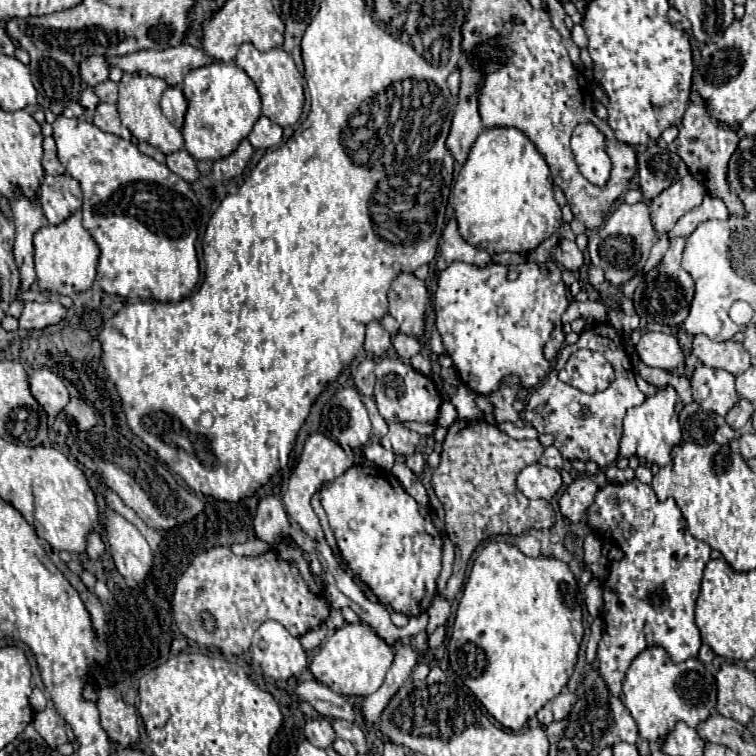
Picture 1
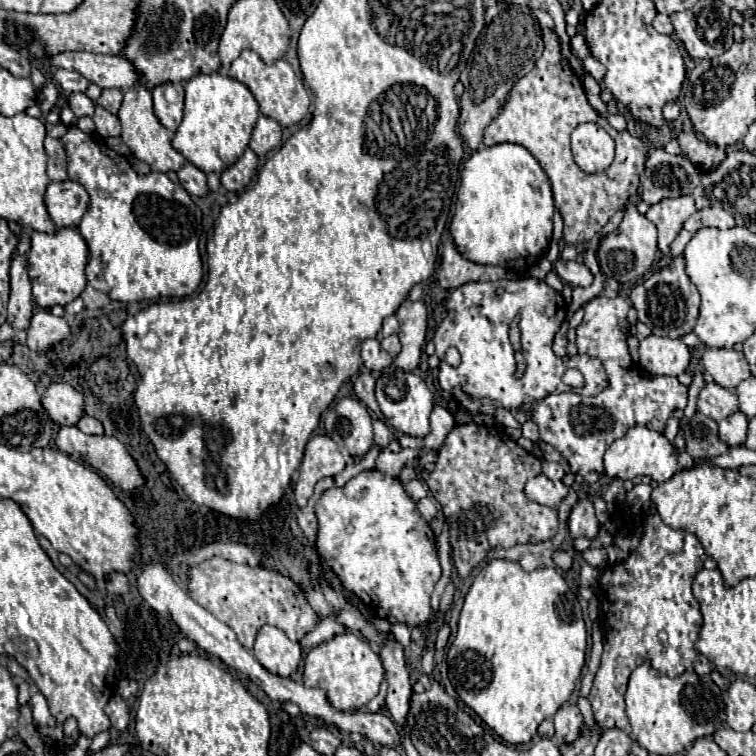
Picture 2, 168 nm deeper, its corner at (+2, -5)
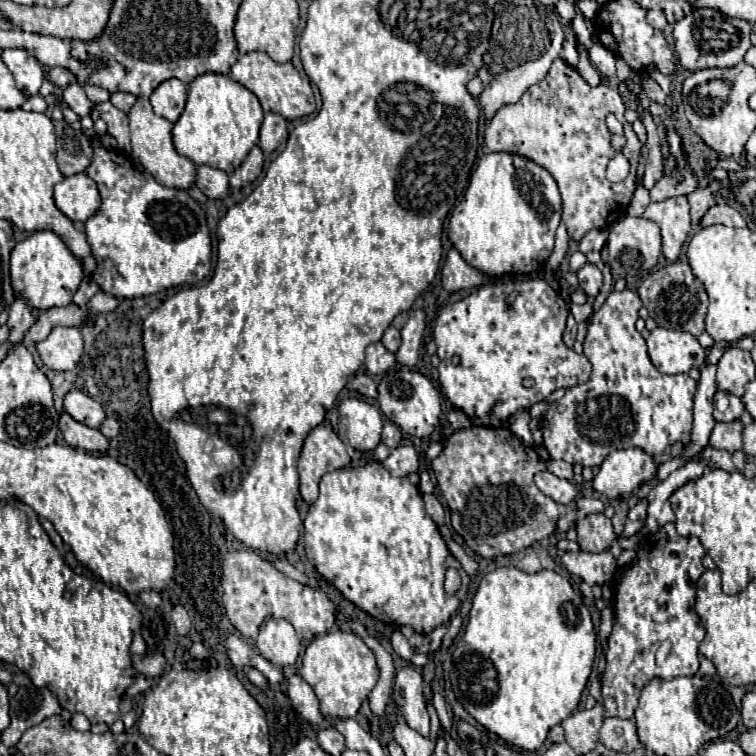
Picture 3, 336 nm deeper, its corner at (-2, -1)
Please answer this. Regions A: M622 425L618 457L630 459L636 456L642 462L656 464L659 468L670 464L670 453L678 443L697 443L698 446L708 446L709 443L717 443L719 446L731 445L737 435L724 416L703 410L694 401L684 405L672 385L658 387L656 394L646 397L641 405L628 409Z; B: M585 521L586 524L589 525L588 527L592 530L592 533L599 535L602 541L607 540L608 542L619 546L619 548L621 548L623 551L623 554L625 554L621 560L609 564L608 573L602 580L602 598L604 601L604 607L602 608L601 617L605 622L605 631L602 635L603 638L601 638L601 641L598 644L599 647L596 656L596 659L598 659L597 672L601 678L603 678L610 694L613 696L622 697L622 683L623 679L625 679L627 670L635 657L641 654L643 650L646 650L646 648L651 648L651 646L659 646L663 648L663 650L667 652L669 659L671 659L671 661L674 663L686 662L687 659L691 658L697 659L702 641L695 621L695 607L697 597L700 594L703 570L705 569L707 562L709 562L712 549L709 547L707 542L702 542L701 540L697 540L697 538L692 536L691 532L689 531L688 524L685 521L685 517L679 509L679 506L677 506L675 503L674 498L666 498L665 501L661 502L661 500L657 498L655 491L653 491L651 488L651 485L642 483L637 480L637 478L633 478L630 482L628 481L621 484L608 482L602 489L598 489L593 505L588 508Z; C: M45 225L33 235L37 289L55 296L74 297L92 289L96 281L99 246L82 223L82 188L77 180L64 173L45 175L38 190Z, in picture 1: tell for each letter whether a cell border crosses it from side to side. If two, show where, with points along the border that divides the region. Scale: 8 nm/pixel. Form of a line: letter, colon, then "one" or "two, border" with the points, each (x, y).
A: two, border (684, 405), (679, 412), (682, 441)
B: one
C: two, border (80, 210), (73, 212), (56, 224), (46, 223)

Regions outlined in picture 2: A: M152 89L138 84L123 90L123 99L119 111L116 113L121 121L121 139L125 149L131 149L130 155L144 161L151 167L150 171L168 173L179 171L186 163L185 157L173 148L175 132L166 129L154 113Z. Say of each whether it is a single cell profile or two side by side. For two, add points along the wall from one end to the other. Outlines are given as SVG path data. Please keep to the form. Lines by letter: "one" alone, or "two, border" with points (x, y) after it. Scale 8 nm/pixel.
A: one

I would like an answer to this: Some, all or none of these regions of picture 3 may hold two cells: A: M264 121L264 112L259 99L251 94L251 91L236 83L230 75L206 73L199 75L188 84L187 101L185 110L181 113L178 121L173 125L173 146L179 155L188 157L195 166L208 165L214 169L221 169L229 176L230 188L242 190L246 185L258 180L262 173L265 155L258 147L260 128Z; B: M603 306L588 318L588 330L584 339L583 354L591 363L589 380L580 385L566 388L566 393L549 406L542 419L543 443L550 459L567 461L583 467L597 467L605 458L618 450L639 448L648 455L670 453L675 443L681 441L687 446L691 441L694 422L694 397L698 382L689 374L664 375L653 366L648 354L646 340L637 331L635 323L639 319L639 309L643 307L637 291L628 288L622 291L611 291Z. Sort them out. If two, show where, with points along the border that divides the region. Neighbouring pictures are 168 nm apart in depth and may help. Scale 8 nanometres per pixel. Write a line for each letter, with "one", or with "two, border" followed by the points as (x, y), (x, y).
A: two, border (257, 146), (248, 153), (229, 175)
B: one

